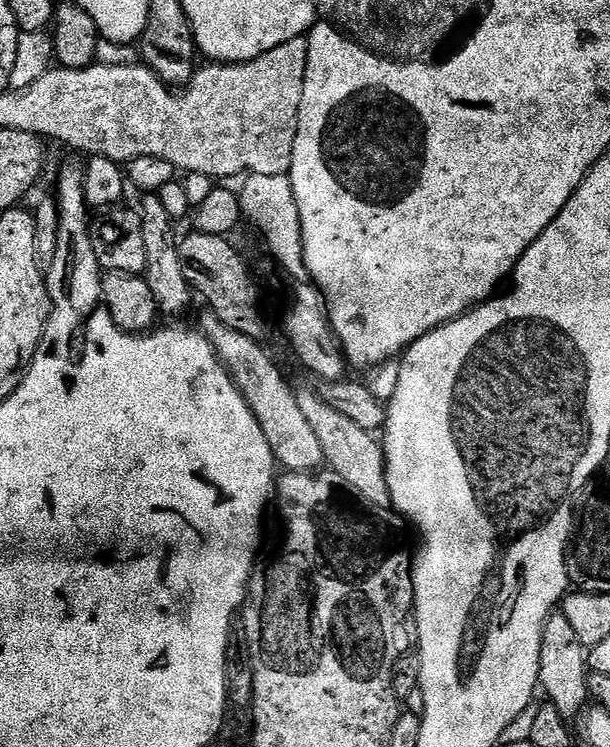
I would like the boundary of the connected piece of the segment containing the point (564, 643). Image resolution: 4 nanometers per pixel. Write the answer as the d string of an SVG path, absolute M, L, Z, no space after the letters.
M563 611L553 612L542 630L539 687L548 695L545 696L547 703L558 706L558 714L562 714L569 722L575 721L580 713L589 707L589 671L585 644L578 638L578 634L574 634L570 622L566 622Z

